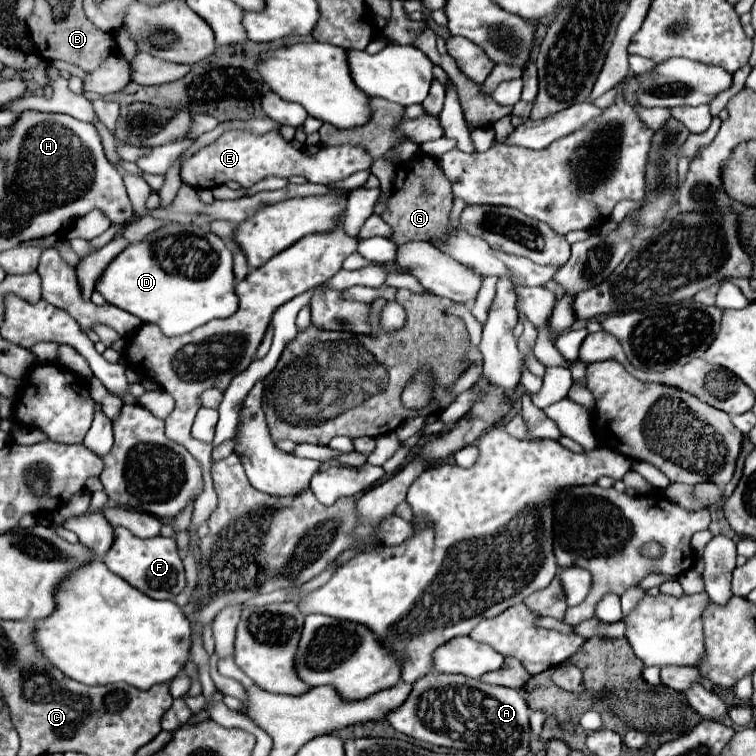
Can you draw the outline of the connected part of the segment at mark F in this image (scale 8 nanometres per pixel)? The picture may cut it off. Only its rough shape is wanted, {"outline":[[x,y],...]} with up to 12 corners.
{"outline":[[117,527],[103,563],[151,599],[185,589],[171,537]]}

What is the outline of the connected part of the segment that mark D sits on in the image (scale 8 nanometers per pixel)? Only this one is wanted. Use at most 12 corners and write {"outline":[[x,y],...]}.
{"outline":[[171,223],[101,275],[169,337],[237,311],[233,253]]}

